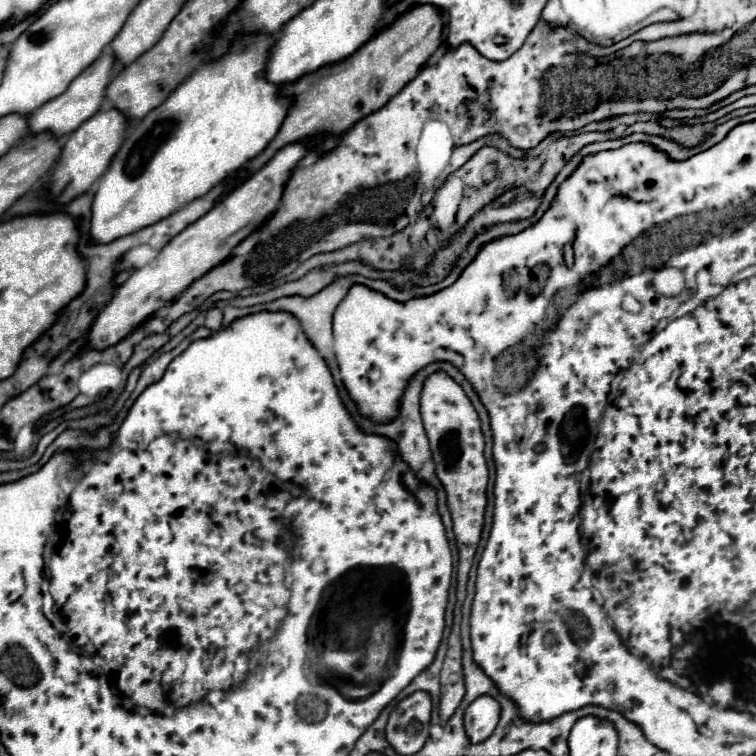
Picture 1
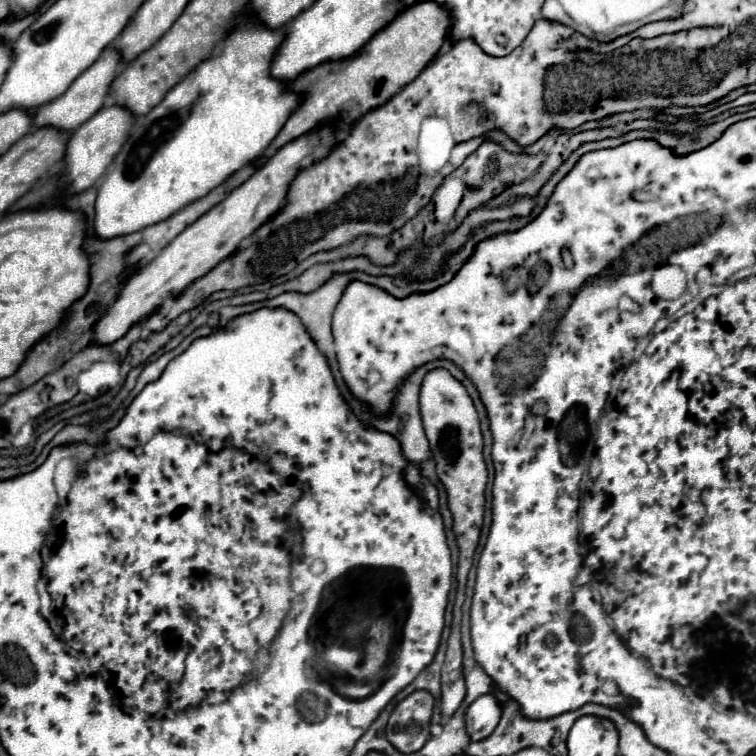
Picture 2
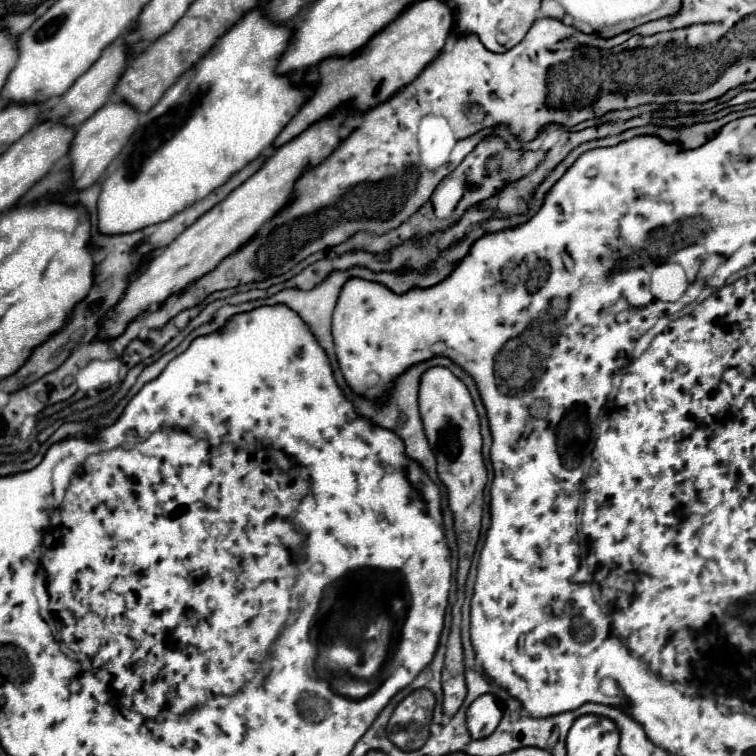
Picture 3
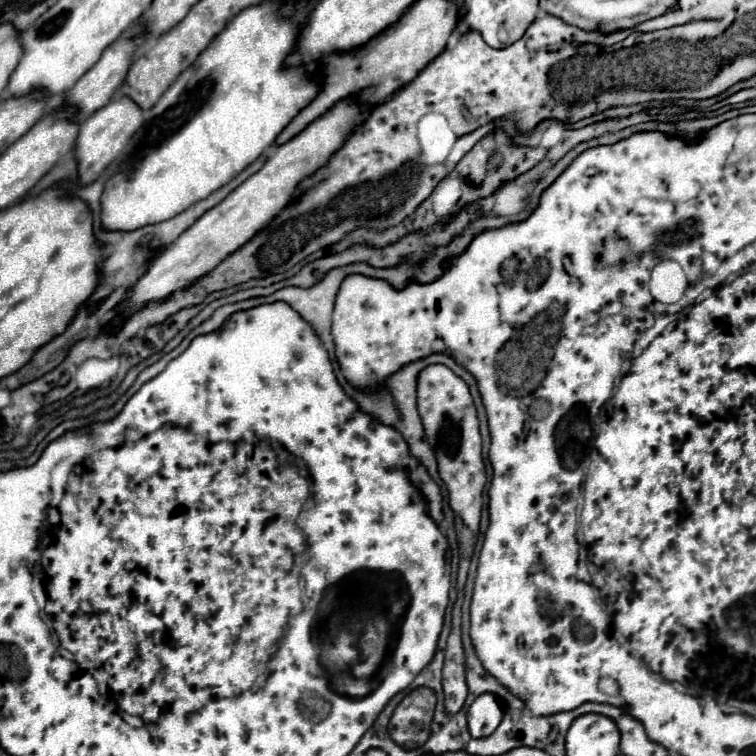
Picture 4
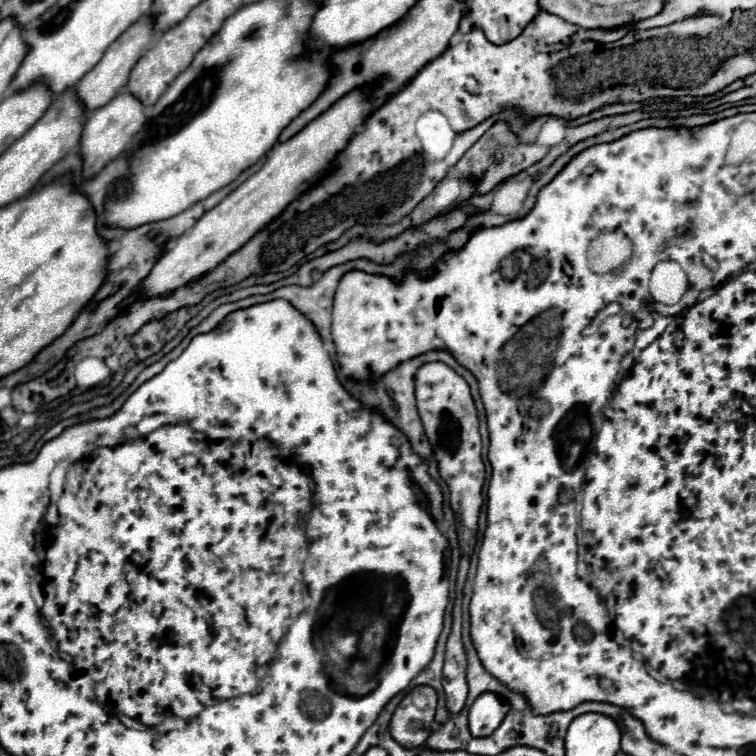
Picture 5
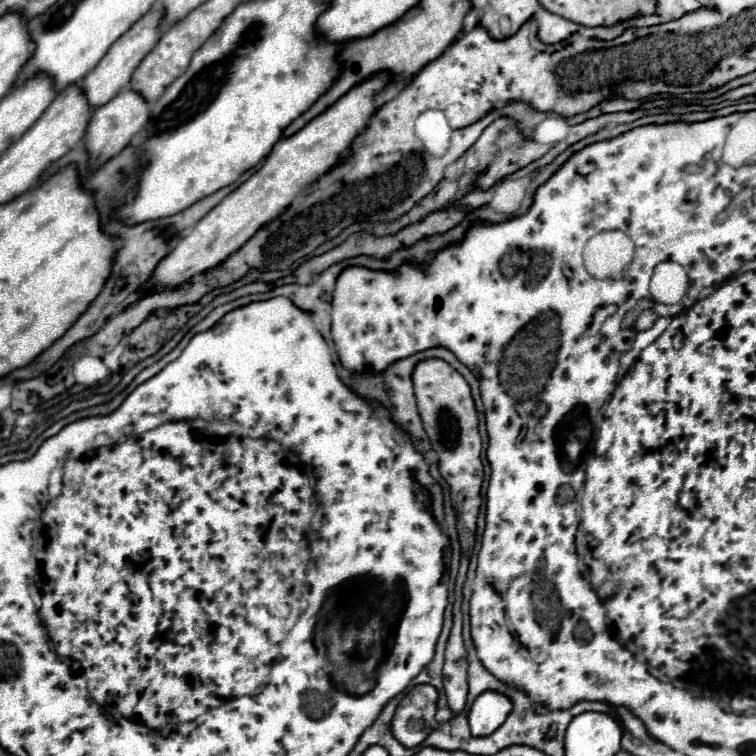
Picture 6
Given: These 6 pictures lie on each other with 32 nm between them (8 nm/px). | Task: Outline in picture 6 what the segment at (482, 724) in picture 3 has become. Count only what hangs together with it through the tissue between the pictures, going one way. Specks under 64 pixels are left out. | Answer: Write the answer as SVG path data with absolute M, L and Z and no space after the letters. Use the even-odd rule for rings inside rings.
M494 690L482 692L474 700L468 714L472 736L490 736L494 730L500 728L500 724L504 724L510 712L512 712L512 702L508 696Z

